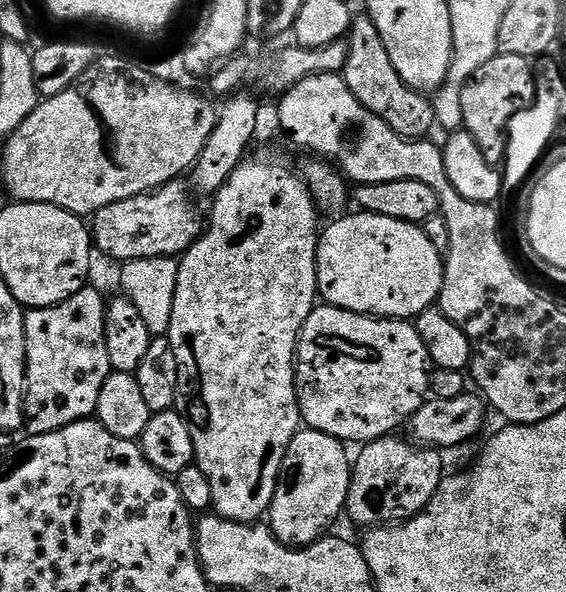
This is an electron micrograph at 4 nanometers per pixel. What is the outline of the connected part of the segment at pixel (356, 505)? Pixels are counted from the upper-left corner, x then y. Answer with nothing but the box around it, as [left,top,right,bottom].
[347,437,443,529]

